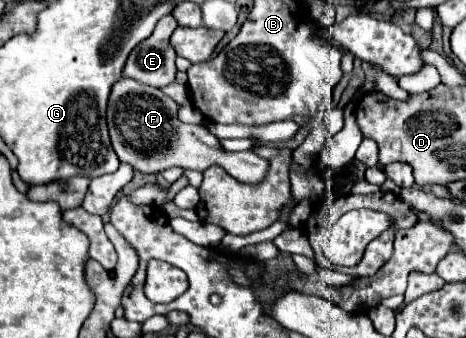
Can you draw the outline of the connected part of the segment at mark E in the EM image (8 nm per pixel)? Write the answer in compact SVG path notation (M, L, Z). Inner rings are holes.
M164 16L150 38L142 40L128 56L122 70L124 76L130 76L142 84L162 88L174 82L176 76L176 52L170 46L170 36L176 30L174 16Z

